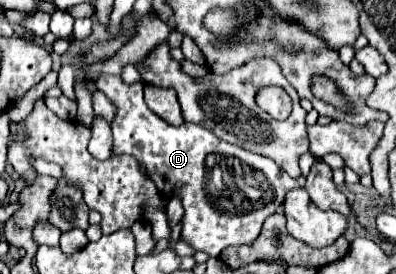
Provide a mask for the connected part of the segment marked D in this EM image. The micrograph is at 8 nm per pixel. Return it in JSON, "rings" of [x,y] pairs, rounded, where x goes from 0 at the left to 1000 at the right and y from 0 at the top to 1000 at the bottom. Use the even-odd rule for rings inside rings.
{"rings":[[[250,274],[235,296],[240,325],[255,332],[280,376],[290,383],[290,427],[280,449],[285,471],[285,566],[336,566],[361,609],[366,631],[381,646],[407,646],[412,682],[407,704],[417,719],[447,712],[462,741],[467,785],[462,785],[462,836],[457,836],[457,872],[482,894],[492,916],[518,916],[528,938],[553,938],[553,923],[568,901],[604,901],[639,887],[659,843],[664,807],[689,785],[710,748],[720,712],[735,690],[750,690],[755,668],[730,646],[715,617],[699,609],[694,588],[644,566],[634,551],[619,551],[598,529],[583,529],[573,515],[558,515],[543,500],[528,471],[487,449],[462,449],[452,464],[437,464],[417,449],[407,427],[396,427],[361,369],[361,303],[336,303],[321,310],[301,274]],[[457,661],[457,682],[442,668]]]}

